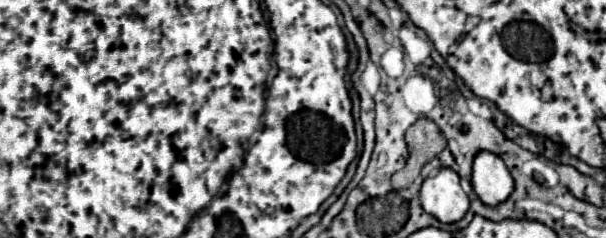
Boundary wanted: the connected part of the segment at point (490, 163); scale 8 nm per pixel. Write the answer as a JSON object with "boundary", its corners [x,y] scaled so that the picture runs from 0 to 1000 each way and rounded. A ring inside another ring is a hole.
{"boundary":[[[790,634],[781,668],[781,794],[800,861],[823,861],[847,811],[847,744],[823,651]]]}

